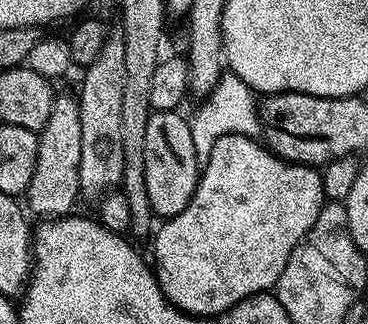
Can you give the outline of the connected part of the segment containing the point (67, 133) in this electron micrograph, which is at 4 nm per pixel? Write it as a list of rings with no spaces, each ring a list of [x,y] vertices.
[[[61,93],[54,100],[54,108],[50,108],[50,120],[46,120],[46,124],[38,131],[40,139],[38,140],[38,164],[34,164],[34,180],[30,180],[28,185],[28,193],[26,195],[26,206],[33,215],[37,214],[37,219],[40,220],[51,220],[53,218],[62,218],[73,213],[72,210],[76,206],[76,202],[81,201],[80,196],[80,177],[78,176],[78,163],[82,160],[82,120],[80,119],[80,104],[75,97],[72,98],[68,94]]]

